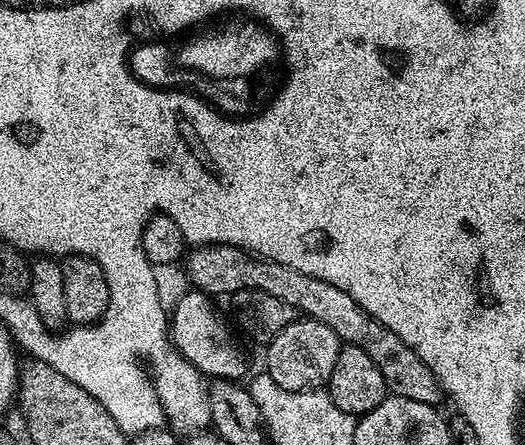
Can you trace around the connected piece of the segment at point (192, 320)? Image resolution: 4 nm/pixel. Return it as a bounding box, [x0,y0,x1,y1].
[169,290,248,381]

